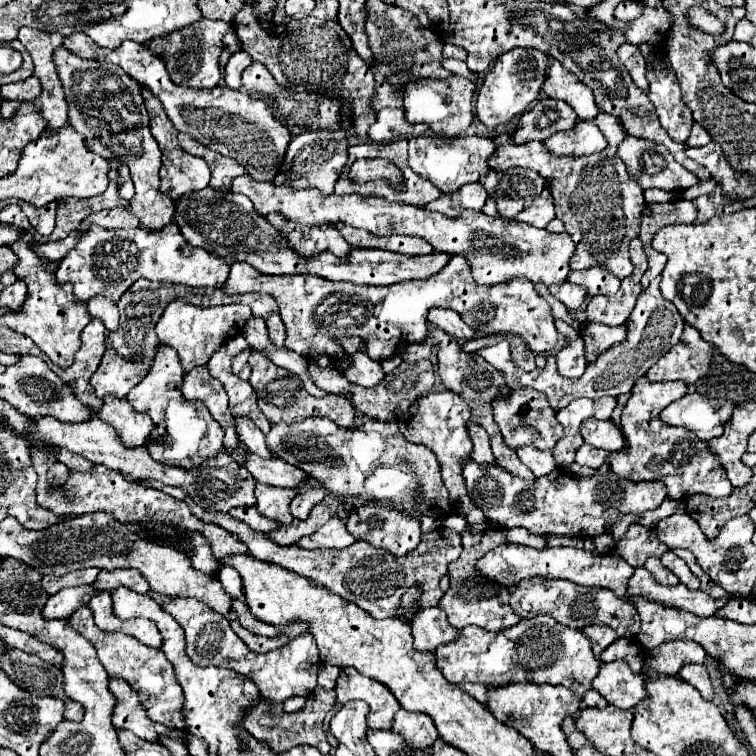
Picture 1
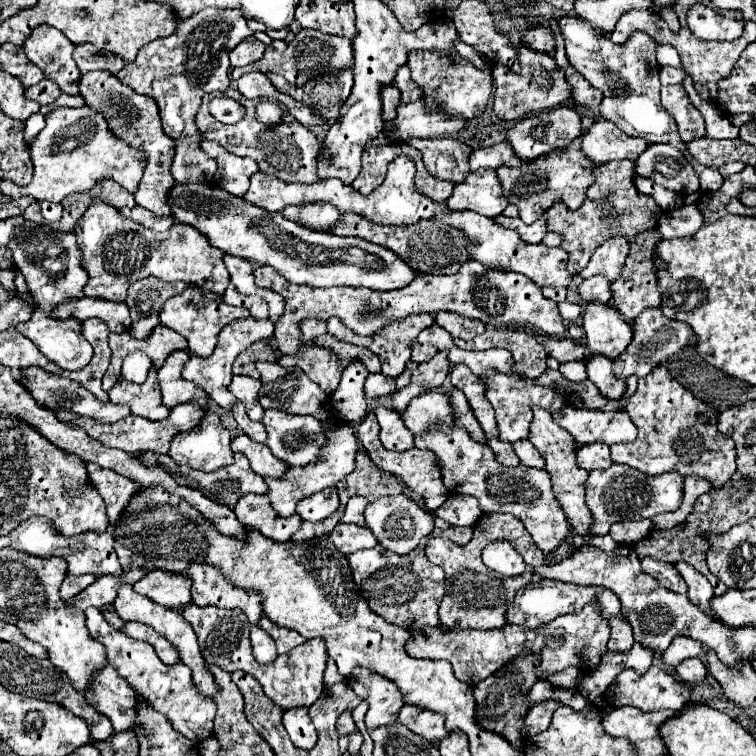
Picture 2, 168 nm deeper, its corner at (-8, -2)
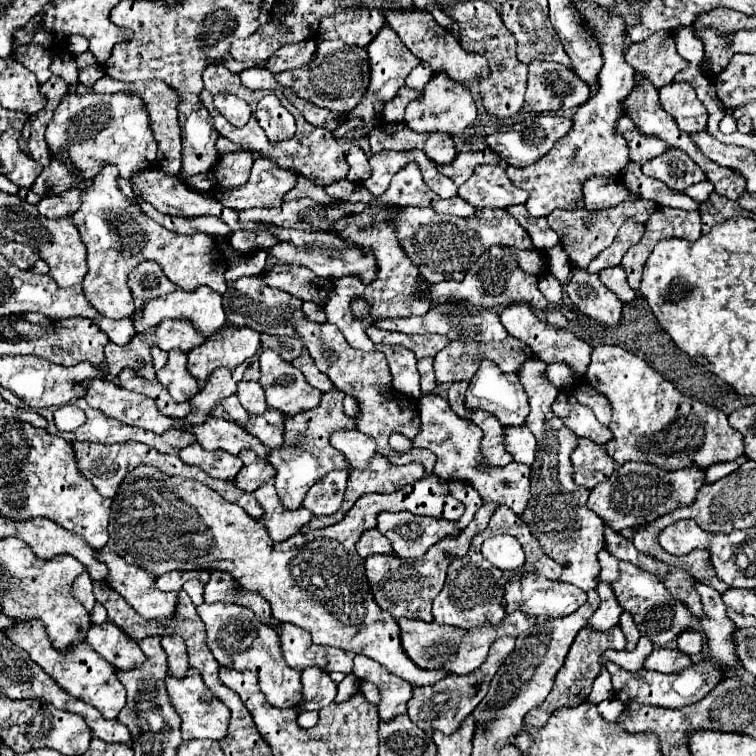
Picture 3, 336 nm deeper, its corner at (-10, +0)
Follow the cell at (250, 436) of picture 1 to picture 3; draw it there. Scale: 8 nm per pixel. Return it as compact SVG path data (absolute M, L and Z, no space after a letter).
M235 394L229 396L227 400L223 400L223 408L225 408L225 412L231 416L231 420L235 420L235 422L247 422L247 420L249 420L249 414L247 414L245 408L239 404L239 400L237 400Z

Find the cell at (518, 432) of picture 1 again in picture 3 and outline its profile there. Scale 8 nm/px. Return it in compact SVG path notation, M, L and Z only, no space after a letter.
M483 360L481 366L479 366L479 370L475 372L475 376L471 378L467 394L465 394L465 406L469 410L481 408L481 410L487 410L487 412L495 414L497 420L503 426L523 426L525 418L529 414L527 394L525 394L523 386L521 386L517 374L501 372L499 366L495 362L491 362L491 360Z

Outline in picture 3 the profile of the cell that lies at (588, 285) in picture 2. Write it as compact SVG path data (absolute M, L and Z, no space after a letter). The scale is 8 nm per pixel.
M613 266L613 268L601 270L599 278L621 302L629 302L629 300L635 298L635 292L627 286L627 278L625 278L621 266Z

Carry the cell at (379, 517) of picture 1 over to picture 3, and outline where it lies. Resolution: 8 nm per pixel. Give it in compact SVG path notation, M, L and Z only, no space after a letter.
M407 510L381 512L377 520L377 530L389 538L393 552L401 558L419 558L431 544L439 542L439 538L459 534L449 520L419 516Z

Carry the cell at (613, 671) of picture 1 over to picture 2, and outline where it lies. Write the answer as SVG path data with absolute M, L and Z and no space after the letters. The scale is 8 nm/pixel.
M651 666L643 676L639 676L635 670L623 670L615 682L609 688L609 696L611 696L611 704L615 708L621 706L635 706L639 710L645 712L653 712L653 710L681 710L689 704L689 696L691 696L691 686L675 680L675 676L671 676L669 672L661 670L659 666Z

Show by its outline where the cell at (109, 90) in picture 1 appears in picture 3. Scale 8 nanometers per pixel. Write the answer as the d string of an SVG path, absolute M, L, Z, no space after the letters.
M103 74L93 86L85 86L79 84L77 86L77 94L91 94L91 92L105 92L105 94L113 94L113 92L121 92L121 94L137 94L143 100L145 110L149 112L149 120L151 120L151 130L153 136L159 144L159 154L157 154L157 170L175 176L181 170L181 130L177 124L177 94L175 90L171 90L165 82L135 82L135 84L125 84L119 80L113 80L111 76Z

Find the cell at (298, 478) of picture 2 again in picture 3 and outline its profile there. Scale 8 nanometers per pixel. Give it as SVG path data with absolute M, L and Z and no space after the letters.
M331 390L325 392L321 398L321 404L315 410L309 410L309 414L295 414L295 418L287 418L285 422L285 442L281 448L271 450L269 462L275 466L275 488L277 494L287 510L297 510L307 494L307 490L321 480L325 474L333 470L343 470L349 472L347 458L339 454L329 442L331 434L335 430L353 430L355 428L355 418L349 418L343 412L343 398L345 394L341 390Z

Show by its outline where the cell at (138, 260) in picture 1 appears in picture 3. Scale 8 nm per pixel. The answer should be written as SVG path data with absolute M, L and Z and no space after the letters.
M105 166L95 180L81 182L87 186L79 210L71 216L77 226L83 244L87 246L89 272L83 280L83 292L87 300L107 318L127 318L133 314L133 298L127 286L129 272L143 260L153 260L163 268L163 274L183 290L193 290L195 286L209 286L219 294L225 294L227 282L227 260L217 248L215 238L209 234L191 234L181 236L165 230L153 222L137 202L127 202L123 192L117 186L119 172L115 166Z

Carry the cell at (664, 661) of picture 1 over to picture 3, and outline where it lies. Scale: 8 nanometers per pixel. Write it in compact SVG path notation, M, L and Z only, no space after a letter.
M685 630L677 638L677 648L679 648L679 652L689 654L689 656L699 654L703 648L703 636L697 630Z

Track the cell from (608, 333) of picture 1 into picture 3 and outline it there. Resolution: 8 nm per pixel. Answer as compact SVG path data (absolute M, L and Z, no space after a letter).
M575 270L565 286L573 304L593 322L607 328L617 326L621 320L623 304L599 282L597 274L587 274L587 270Z

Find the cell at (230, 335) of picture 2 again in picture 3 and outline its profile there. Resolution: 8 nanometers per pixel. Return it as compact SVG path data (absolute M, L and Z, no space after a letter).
M225 324L215 338L205 340L187 356L187 370L199 380L207 382L215 368L235 368L259 350L259 332L249 326Z

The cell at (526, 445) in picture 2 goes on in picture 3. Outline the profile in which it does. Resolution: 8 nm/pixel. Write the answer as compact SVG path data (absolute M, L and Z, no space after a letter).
M525 426L521 428L505 428L505 446L515 462L531 466L535 460L535 436Z

